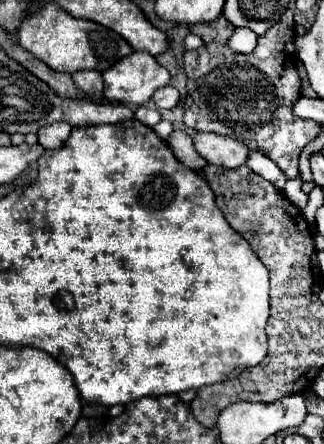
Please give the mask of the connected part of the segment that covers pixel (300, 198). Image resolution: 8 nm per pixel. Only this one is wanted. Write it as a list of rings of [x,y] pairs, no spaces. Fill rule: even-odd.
[[[300,176],[293,180],[287,180],[283,192],[285,197],[300,209],[303,209],[308,202],[308,194],[301,190],[302,184]]]

